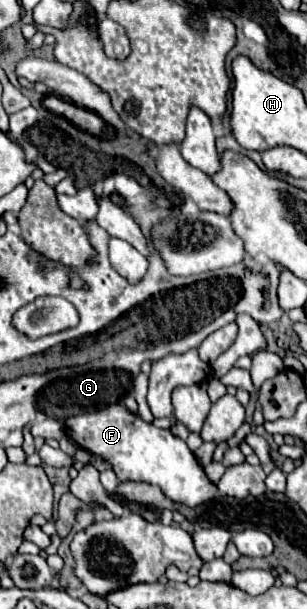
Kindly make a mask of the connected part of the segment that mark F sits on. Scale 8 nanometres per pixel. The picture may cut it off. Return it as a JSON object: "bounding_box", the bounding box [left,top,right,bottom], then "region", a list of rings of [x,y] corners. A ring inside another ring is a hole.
{"bounding_box":[65,403,219,509],"region":[[[123,403],[109,405],[95,413],[69,417],[65,421],[65,431],[79,447],[109,459],[119,481],[155,483],[165,497],[187,505],[189,509],[195,509],[219,495],[217,485],[205,475],[185,441],[173,437],[169,429],[159,429],[153,423],[145,423],[139,415],[129,413]]]}

